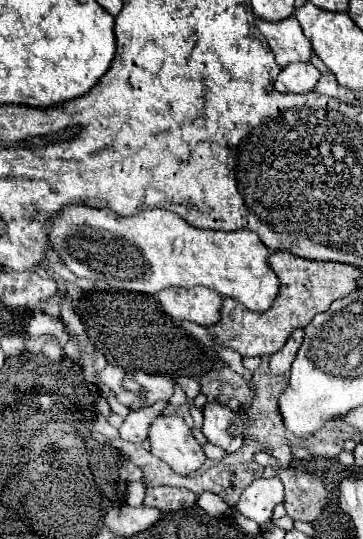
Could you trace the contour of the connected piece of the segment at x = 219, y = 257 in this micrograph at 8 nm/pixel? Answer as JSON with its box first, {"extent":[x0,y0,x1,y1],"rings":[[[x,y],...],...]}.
{"extent":[48,204,280,312],"rings":[[[74,204],[74,206],[66,206],[54,218],[54,222],[50,222],[48,238],[52,242],[52,248],[62,256],[64,264],[70,268],[70,272],[74,272],[80,278],[104,280],[104,284],[118,290],[122,288],[142,294],[158,294],[160,290],[176,288],[176,286],[184,286],[184,288],[206,286],[210,290],[216,290],[222,298],[238,300],[240,304],[244,304],[254,312],[264,312],[268,306],[272,306],[274,296],[280,290],[280,280],[276,274],[272,274],[268,264],[270,250],[256,236],[256,232],[198,230],[168,210],[144,210],[136,216],[124,218],[108,208],[98,210],[98,208],[86,208],[82,204]]]}

